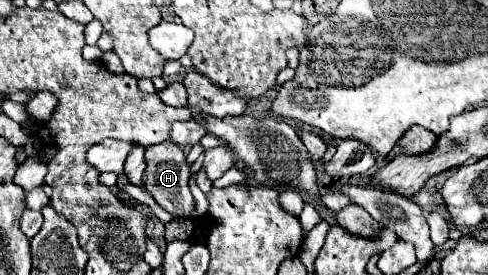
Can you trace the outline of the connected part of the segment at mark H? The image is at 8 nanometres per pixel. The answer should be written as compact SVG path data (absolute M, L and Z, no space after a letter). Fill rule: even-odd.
M163 141L159 145L149 145L145 149L145 173L143 173L143 185L153 195L153 199L167 209L169 213L177 217L189 217L193 211L193 195L189 191L189 167L185 163L185 153L181 147L177 147L173 141Z

